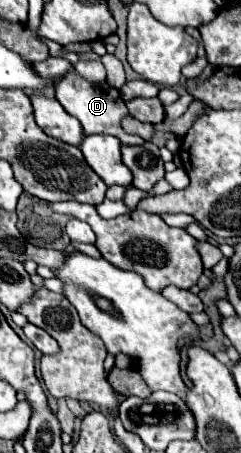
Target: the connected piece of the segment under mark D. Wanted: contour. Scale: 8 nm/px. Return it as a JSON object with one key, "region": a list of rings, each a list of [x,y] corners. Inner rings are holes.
{"region":[[[74,69],[66,73],[68,79],[62,79],[54,89],[56,89],[56,99],[60,101],[60,105],[72,115],[76,117],[82,127],[84,127],[84,133],[86,135],[116,135],[120,139],[120,143],[126,143],[126,145],[140,145],[144,143],[142,137],[138,135],[130,135],[122,129],[120,125],[120,119],[124,115],[128,115],[128,109],[120,97],[120,91],[118,89],[112,89],[108,83],[90,83],[86,79],[82,79]]]}

